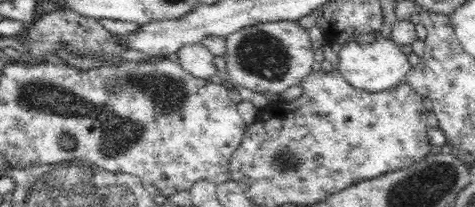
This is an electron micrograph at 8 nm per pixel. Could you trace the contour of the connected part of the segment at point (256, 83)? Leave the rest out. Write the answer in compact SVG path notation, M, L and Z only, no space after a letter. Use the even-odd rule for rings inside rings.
M279 20L263 22L255 26L245 26L225 37L226 70L232 80L249 88L255 94L280 94L311 74L311 66L315 62L313 44L307 29L299 21Z

